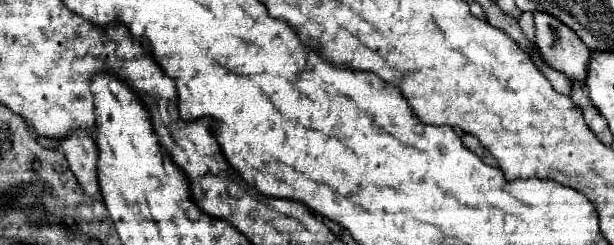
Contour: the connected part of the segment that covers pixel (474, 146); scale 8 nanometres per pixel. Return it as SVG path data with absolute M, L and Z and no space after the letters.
M464 134L464 136L462 136L462 142L464 142L464 146L466 146L470 152L474 152L476 156L480 156L486 164L496 166L496 160L492 158L492 154L490 154L490 152L488 152L488 150L486 150L486 148L484 148L472 134Z

